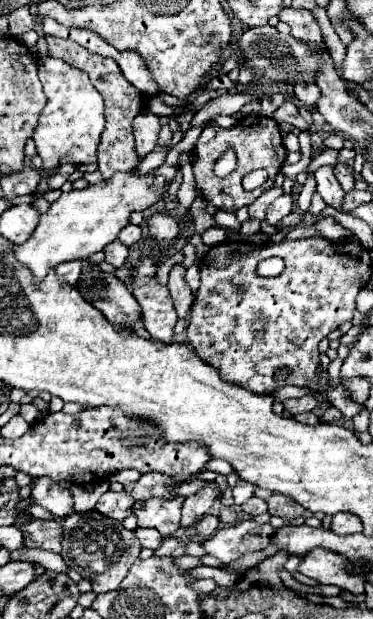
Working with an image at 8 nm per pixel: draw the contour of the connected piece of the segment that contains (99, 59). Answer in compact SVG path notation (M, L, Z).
M46 36L46 42L48 42L48 52L50 52L52 58L60 58L60 60L68 62L74 68L84 70L90 76L90 82L96 86L96 90L104 96L106 128L102 132L100 146L98 146L98 170L104 176L104 180L112 178L116 172L130 172L130 170L134 170L138 166L138 156L134 154L132 120L136 118L138 112L142 112L148 106L146 96L124 78L122 70L118 68L118 64L112 58L104 58L104 56L98 56L94 52L88 52L80 44L72 42L72 40L64 40L64 38Z

